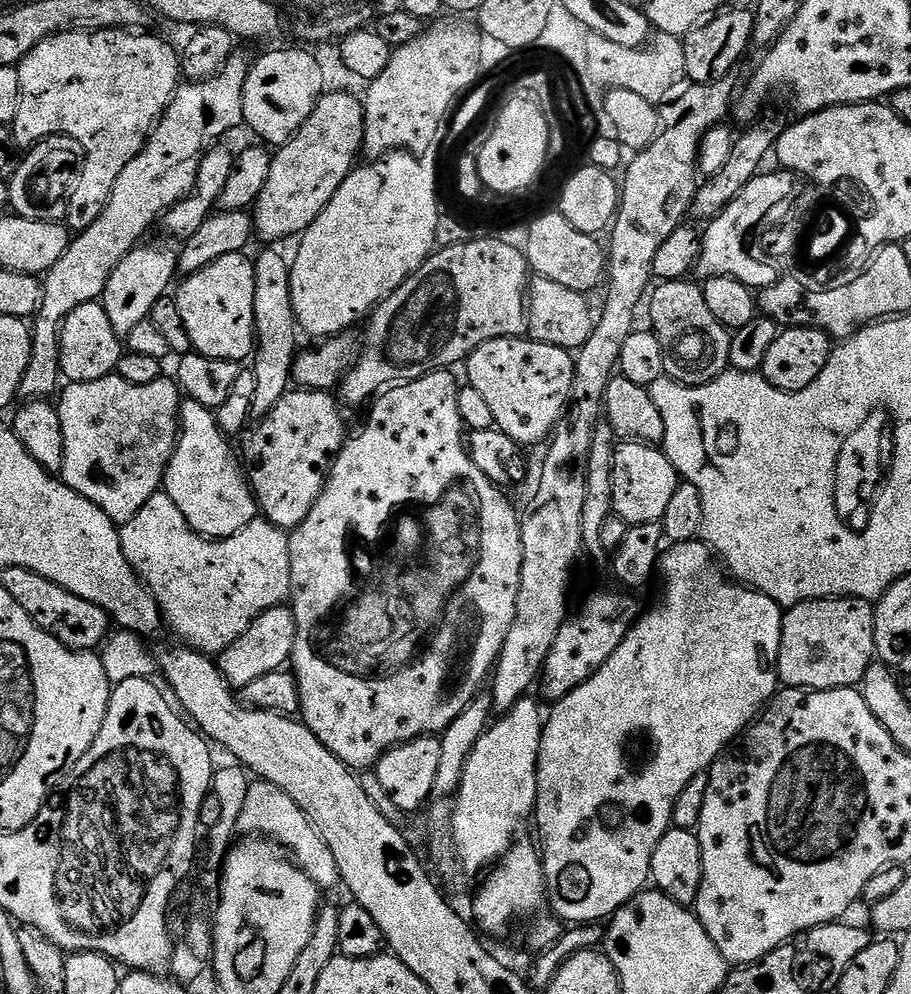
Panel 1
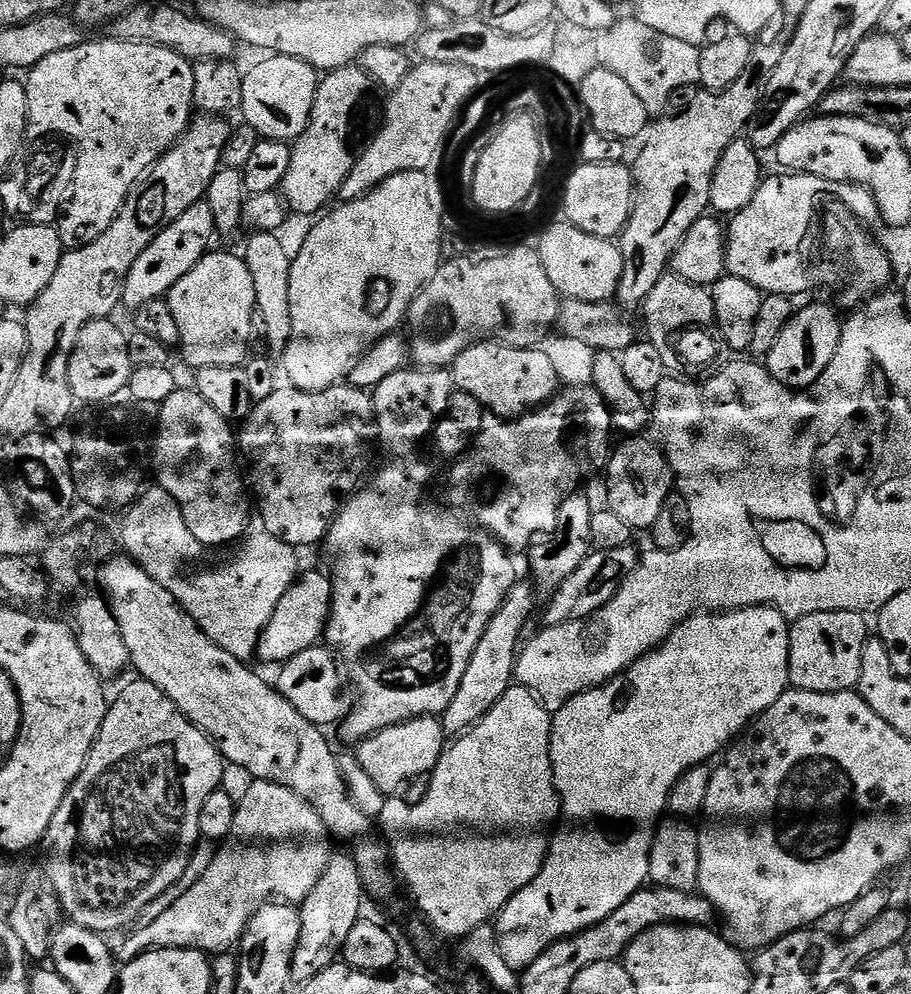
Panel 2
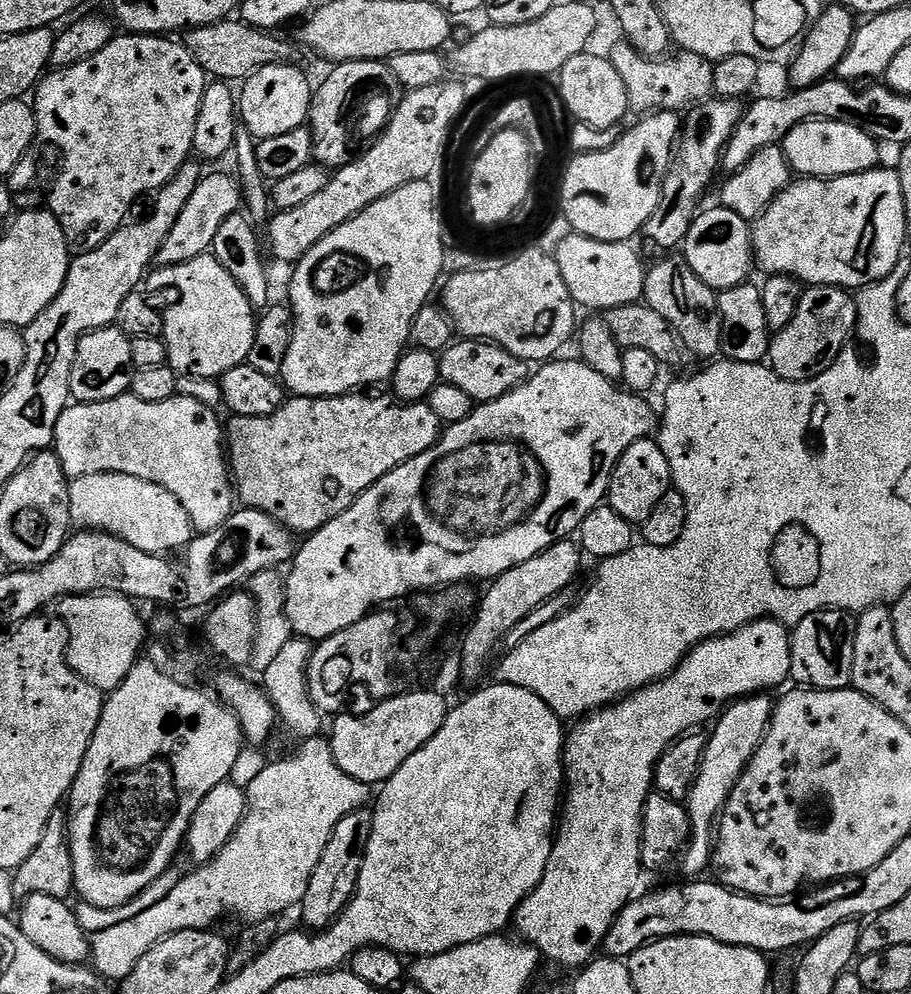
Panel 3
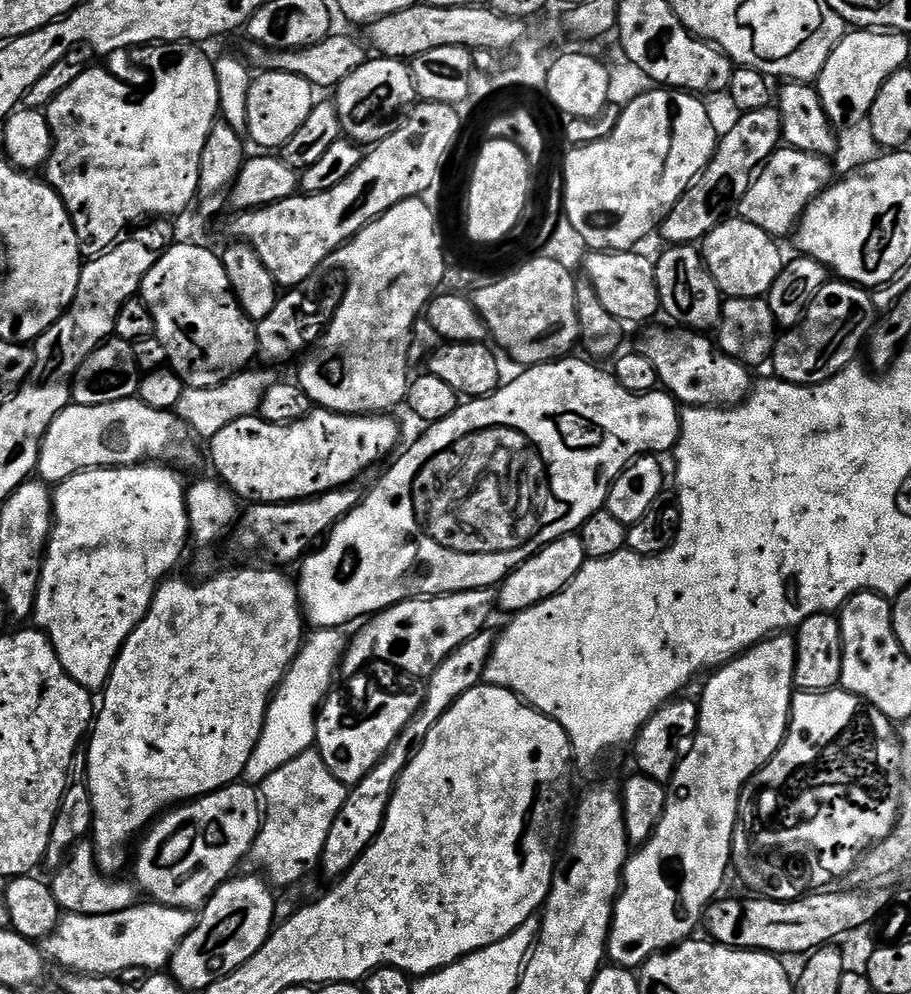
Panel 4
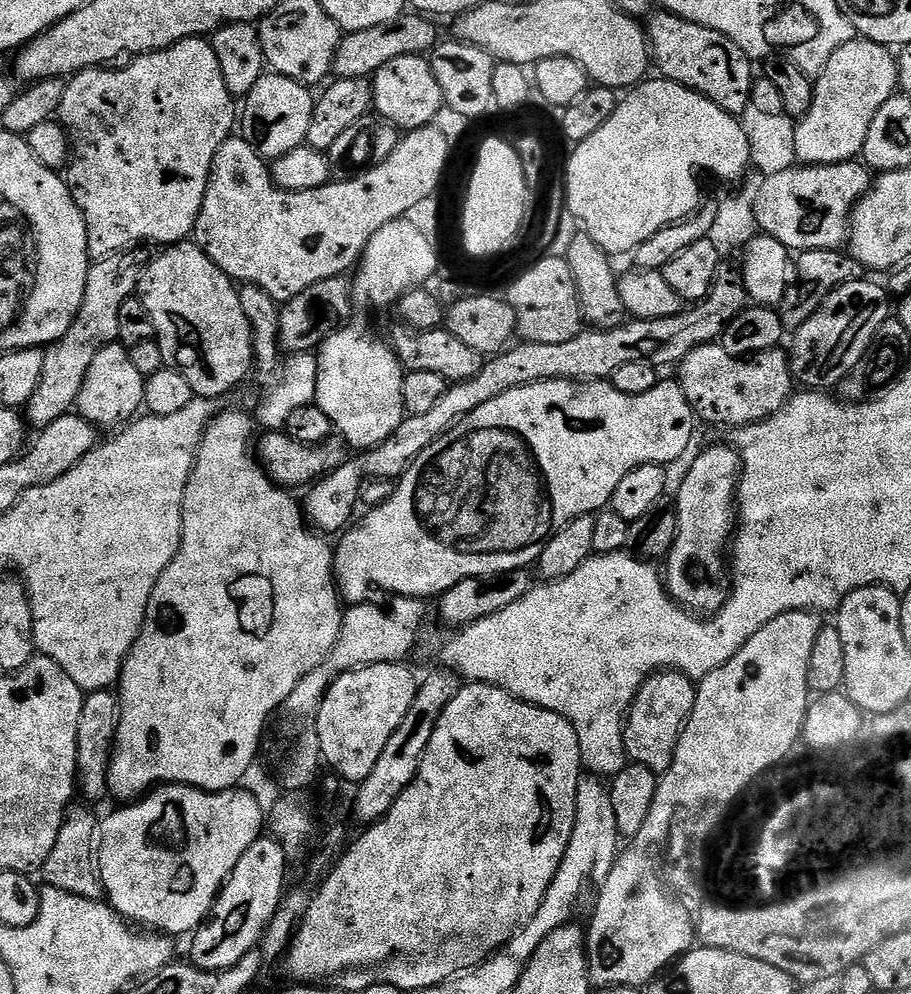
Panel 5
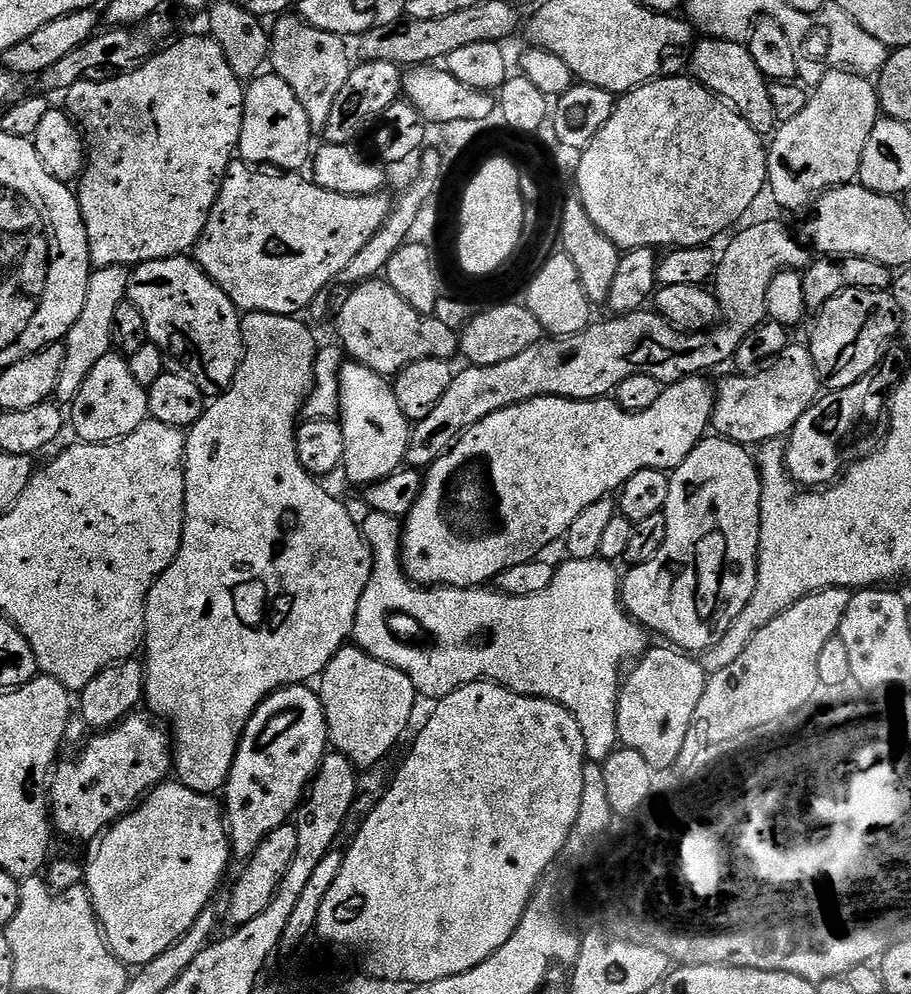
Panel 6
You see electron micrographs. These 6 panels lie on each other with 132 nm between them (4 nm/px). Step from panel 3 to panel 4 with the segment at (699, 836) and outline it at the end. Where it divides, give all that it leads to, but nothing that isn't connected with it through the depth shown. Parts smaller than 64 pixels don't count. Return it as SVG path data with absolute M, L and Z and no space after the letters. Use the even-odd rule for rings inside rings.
M773 634L760 641L747 652L740 653L734 660L728 661L727 664L715 669L711 673L712 676L708 680L708 685L704 688L704 693L698 696L700 706L700 722L696 737L694 738L694 746L690 750L690 754L686 754L680 760L680 764L674 770L672 779L667 781L668 797L666 798L666 810L662 810L662 818L658 822L658 826L654 830L654 834L644 844L639 845L629 855L628 860L624 864L624 878L620 895L617 896L615 905L612 910L612 928L608 932L608 950L607 959L611 961L615 967L639 969L640 965L648 961L649 958L656 955L657 952L666 952L670 948L676 947L678 944L684 943L693 935L692 932L696 928L696 923L705 919L708 906L713 900L721 895L720 890L725 887L724 879L726 878L726 866L732 862L732 841L735 832L736 819L739 814L739 802L745 795L744 787L755 777L774 758L774 754L779 748L780 735L784 732L785 716L788 713L788 696L789 685L791 679L796 677L796 637L792 634Z

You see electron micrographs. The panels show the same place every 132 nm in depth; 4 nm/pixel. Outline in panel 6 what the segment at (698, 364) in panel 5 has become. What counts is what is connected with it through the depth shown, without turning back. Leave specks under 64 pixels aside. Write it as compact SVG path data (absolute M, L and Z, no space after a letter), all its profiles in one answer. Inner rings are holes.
M796 342L789 343L787 350L767 366L761 367L751 374L731 375L726 377L720 385L718 383L715 385L716 405L712 408L710 428L717 437L733 440L735 444L745 446L753 446L752 444L763 446L769 440L780 440L787 437L792 427L798 422L798 418L802 418L802 414L806 414L806 410L810 410L810 406L816 403L822 392L820 375L814 366L811 347L804 345L803 348Z

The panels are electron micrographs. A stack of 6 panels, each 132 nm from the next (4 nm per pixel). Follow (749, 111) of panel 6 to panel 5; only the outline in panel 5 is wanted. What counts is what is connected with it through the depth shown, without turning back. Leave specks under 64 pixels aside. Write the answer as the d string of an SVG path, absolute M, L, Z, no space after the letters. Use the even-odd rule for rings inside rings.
M663 10L657 11L647 21L646 35L655 71L657 68L660 71L657 73L663 79L678 82L710 98L731 116L739 117L749 111L752 102L754 64L737 44L730 42L730 38L718 34L718 30L698 26Z

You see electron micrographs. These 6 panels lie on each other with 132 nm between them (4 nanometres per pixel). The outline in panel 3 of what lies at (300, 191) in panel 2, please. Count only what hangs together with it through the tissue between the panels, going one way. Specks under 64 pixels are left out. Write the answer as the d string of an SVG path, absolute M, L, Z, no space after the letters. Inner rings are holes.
M348 60L344 64L336 64L333 69L333 72L315 89L310 113L312 155L315 163L329 170L344 168L352 160L363 156L373 140L384 131L390 119L387 92L390 73L387 63L378 60Z

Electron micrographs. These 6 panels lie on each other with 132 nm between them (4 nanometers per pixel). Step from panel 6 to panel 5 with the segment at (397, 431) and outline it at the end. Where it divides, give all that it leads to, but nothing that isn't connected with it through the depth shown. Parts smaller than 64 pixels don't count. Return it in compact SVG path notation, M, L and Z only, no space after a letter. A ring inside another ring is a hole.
M364 324L333 331L318 349L318 382L314 401L330 418L333 429L352 450L377 448L406 415L402 402L404 367L387 339L375 336Z

